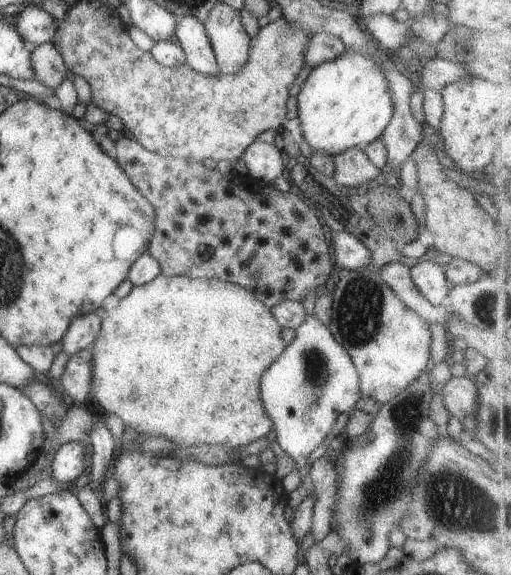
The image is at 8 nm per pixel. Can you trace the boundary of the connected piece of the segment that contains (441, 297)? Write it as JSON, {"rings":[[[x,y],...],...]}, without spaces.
{"rings":[[[424,260],[409,268],[412,281],[419,292],[435,306],[445,305],[452,285],[445,276],[445,267],[436,262]]]}

